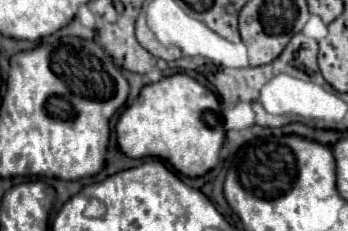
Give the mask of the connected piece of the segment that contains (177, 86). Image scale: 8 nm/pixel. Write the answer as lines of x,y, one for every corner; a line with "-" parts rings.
184,73
143,87
137,101
121,113
115,131
119,147
127,157
159,157
187,177
201,177
217,167
219,151
225,141
219,99

